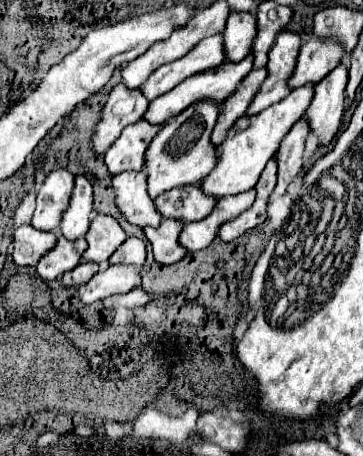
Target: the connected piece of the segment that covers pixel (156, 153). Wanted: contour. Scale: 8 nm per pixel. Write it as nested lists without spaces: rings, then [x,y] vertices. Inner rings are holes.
[[[213,98],[193,102],[183,112],[179,112],[175,118],[171,118],[163,126],[163,130],[153,138],[147,150],[147,162],[143,166],[143,170],[149,176],[147,188],[149,188],[151,198],[157,198],[161,192],[167,192],[177,186],[197,184],[217,166],[219,144],[211,142],[211,132],[221,114],[221,106],[223,104],[215,102]]]

